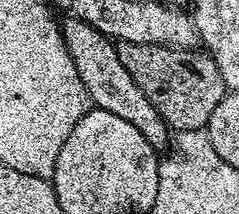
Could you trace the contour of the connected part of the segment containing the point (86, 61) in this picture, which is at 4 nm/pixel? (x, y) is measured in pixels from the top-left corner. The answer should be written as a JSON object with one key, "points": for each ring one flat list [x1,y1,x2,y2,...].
{"points":[[67,16,65,20,60,25,62,38,68,47,68,55,72,55,72,63,76,63,76,75,80,75,80,83,84,83,91,102,97,108,112,111,112,115,117,115,119,119,132,123,132,127,136,127,136,131,140,131,140,135,144,135,144,139,148,139,148,143,153,145,155,150,165,150,168,145,166,121,157,113,144,92,140,91,133,82,124,64,120,63,117,44,100,31,96,31,96,27,80,19]]}

